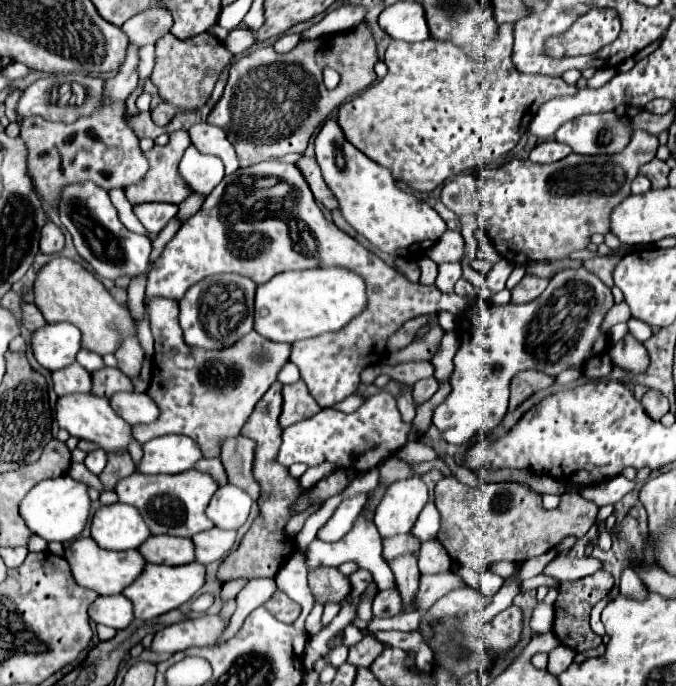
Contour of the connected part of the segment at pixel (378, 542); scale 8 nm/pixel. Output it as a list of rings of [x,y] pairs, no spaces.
[[[362,508],[362,512],[358,514],[356,518],[356,524],[352,526],[352,530],[344,536],[344,540],[338,540],[338,542],[322,542],[322,540],[314,540],[310,546],[308,546],[308,554],[306,554],[306,564],[308,568],[316,568],[316,566],[340,566],[344,562],[356,562],[360,568],[366,568],[374,574],[374,582],[376,586],[380,586],[378,590],[382,588],[394,588],[394,576],[392,576],[392,570],[388,568],[386,560],[382,558],[382,538],[374,526],[372,520],[366,518],[366,512]]]

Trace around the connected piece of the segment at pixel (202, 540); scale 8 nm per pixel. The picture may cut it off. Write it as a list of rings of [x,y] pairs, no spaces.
[[[212,528],[212,530],[192,536],[194,550],[196,550],[196,562],[206,566],[214,560],[224,558],[232,550],[234,540],[236,540],[236,532],[224,532],[220,528]]]

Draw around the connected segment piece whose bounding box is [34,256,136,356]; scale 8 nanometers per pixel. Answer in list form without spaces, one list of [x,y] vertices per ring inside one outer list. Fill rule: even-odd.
[[[64,256],[50,260],[36,274],[34,304],[42,312],[46,322],[50,322],[50,324],[70,322],[70,324],[74,324],[82,332],[80,344],[86,350],[96,352],[100,356],[104,356],[108,352],[114,354],[116,344],[120,344],[120,336],[136,332],[134,322],[128,316],[128,310],[124,310],[120,304],[116,304],[116,300],[110,296],[110,292],[104,288],[104,284],[94,274],[90,274],[86,268],[82,268],[78,262],[72,262],[70,258],[64,258]],[[110,322],[114,322],[118,326],[118,330],[108,328]]]

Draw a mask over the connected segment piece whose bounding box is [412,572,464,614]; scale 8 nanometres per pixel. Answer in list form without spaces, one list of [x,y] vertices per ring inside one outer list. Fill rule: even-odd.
[[[452,572],[452,574],[436,574],[436,576],[422,576],[420,578],[420,588],[414,596],[414,608],[424,614],[428,612],[428,608],[432,608],[432,604],[442,598],[446,592],[450,592],[450,588],[456,588],[456,586],[462,586],[462,578]]]

